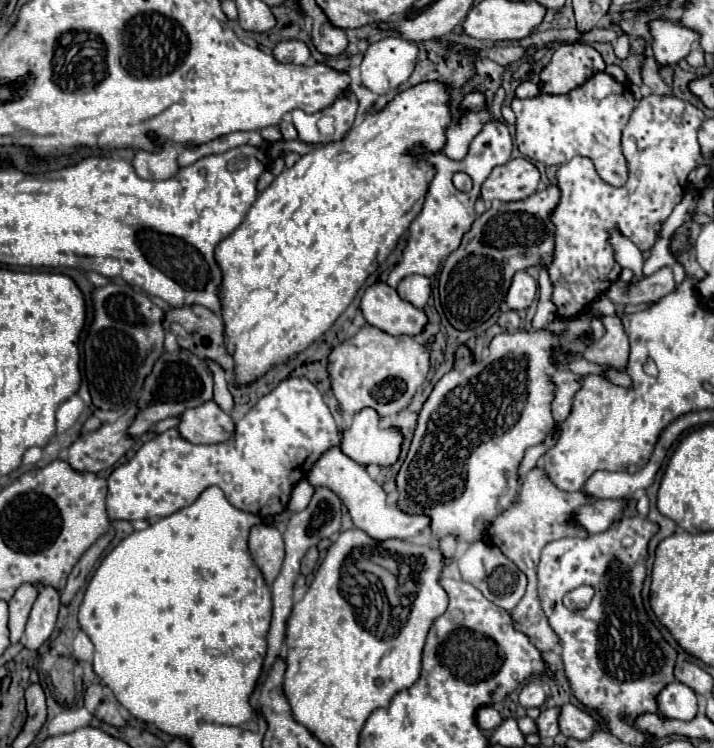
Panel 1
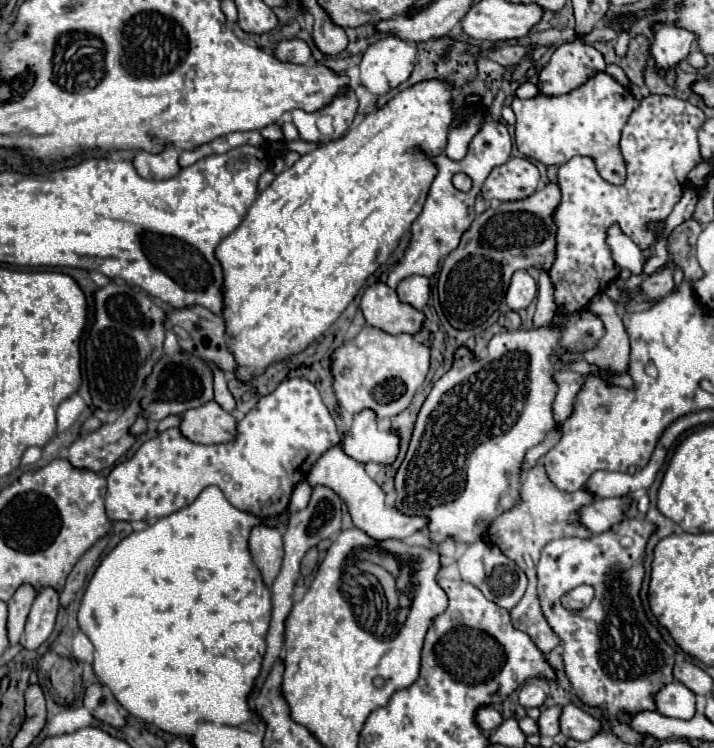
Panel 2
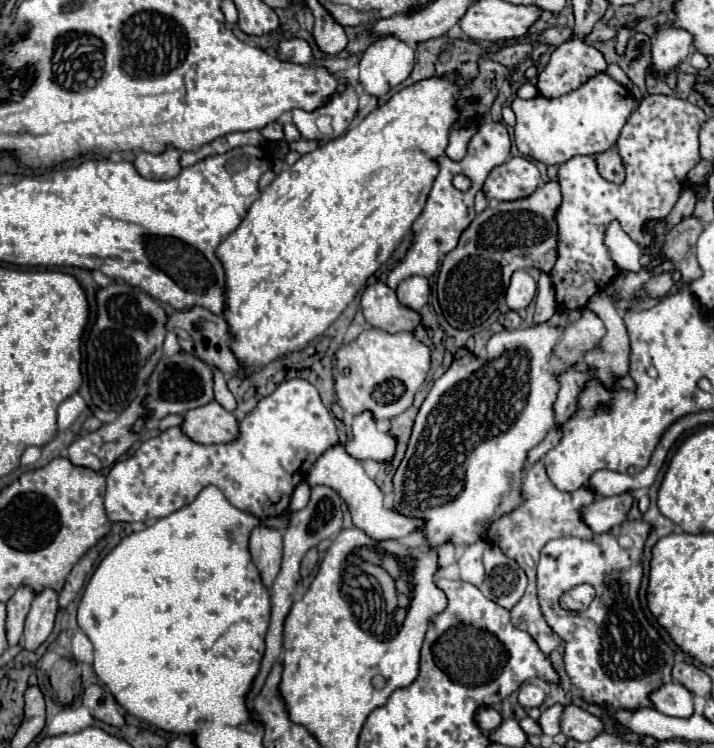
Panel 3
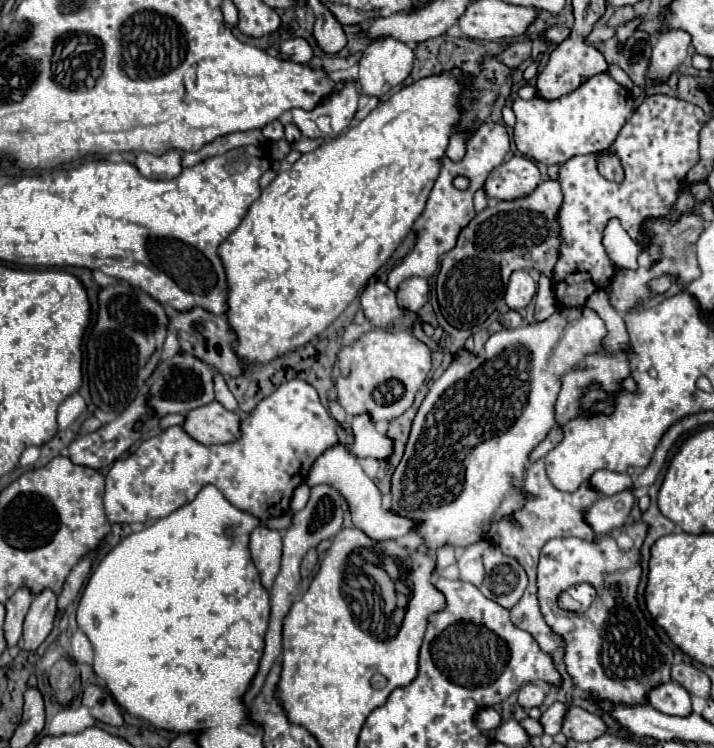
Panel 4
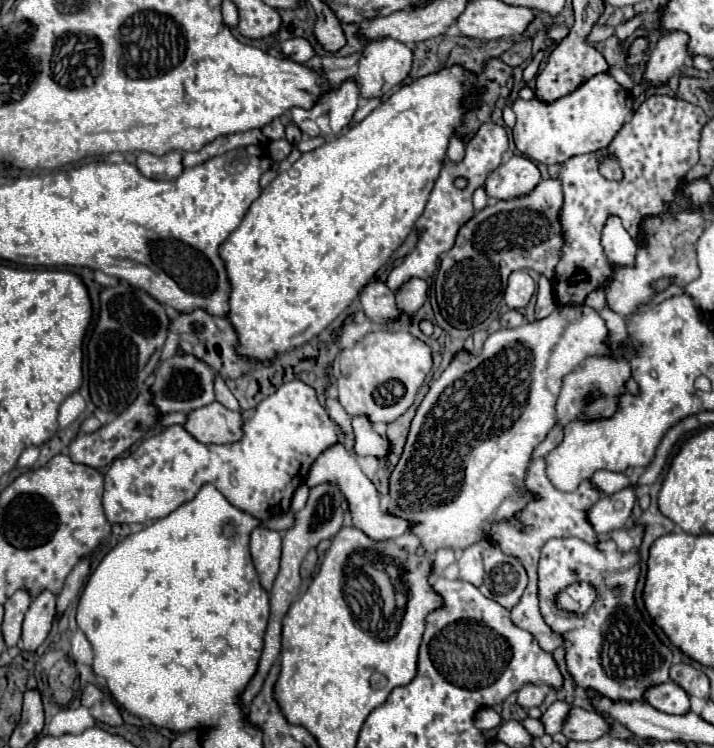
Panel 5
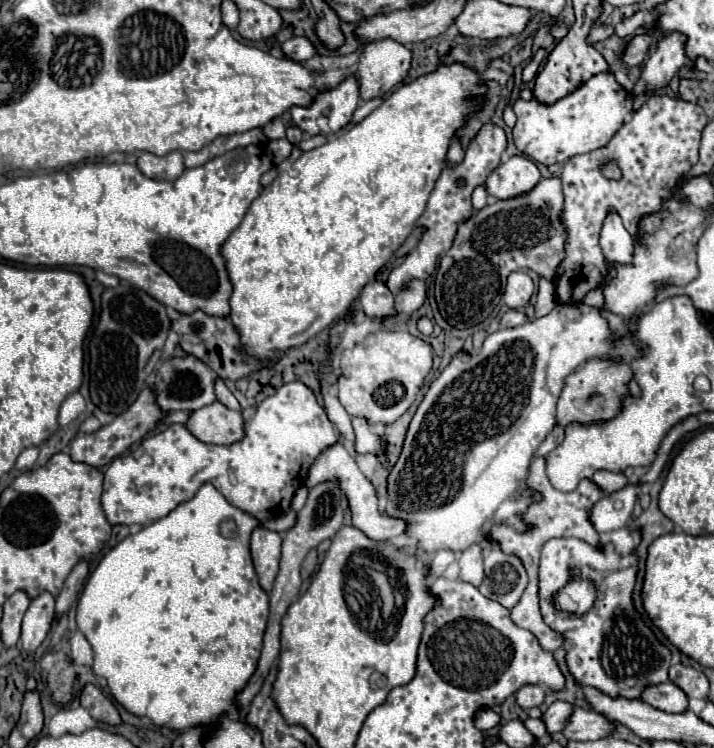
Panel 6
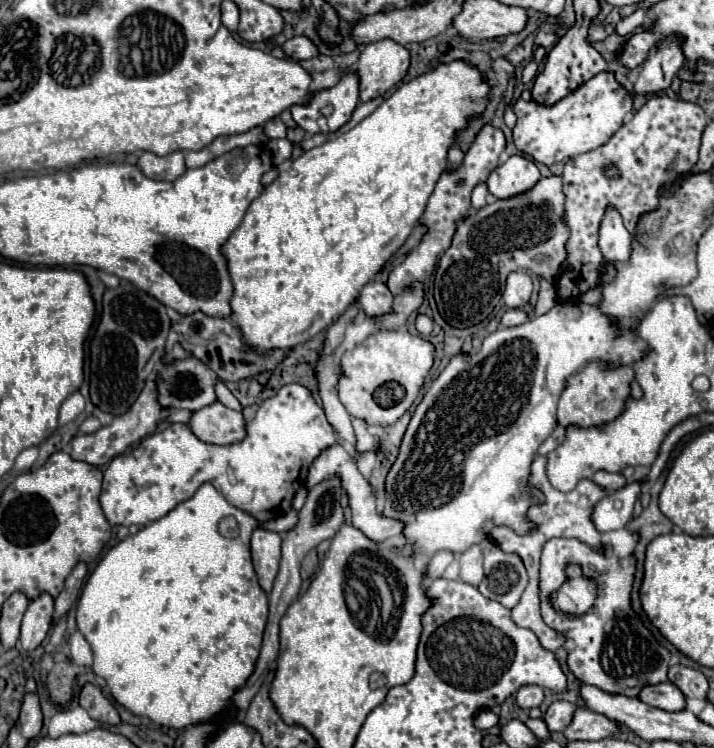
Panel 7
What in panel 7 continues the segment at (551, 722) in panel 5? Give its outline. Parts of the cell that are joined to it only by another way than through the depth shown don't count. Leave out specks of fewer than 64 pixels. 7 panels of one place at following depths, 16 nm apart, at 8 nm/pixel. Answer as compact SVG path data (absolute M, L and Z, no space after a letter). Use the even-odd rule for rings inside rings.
M556 700L544 714L550 732L562 732L572 722L574 712L576 712L576 704L566 700Z

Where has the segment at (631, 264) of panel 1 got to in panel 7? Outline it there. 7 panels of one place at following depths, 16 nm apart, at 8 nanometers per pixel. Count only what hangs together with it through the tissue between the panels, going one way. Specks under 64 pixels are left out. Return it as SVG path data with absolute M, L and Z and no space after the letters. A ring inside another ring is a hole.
M608 206L598 230L598 246L604 260L628 260L630 256L630 232L622 224L622 216L616 208Z

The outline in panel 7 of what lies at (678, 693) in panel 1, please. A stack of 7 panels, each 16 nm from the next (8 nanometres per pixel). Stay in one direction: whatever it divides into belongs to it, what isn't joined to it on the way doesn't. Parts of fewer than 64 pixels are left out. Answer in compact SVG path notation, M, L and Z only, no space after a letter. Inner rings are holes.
M670 682L644 686L638 694L638 700L642 700L648 706L654 706L654 708L664 708L668 712L684 710L684 704L686 704L684 696L680 696L680 690Z

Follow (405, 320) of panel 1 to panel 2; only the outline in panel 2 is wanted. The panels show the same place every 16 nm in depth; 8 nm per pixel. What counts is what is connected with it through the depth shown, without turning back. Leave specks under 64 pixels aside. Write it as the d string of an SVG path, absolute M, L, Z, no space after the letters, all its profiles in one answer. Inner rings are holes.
M376 282L368 286L362 294L362 312L370 326L376 326L388 334L416 334L422 324L422 312L398 300L396 290L386 286L384 282Z

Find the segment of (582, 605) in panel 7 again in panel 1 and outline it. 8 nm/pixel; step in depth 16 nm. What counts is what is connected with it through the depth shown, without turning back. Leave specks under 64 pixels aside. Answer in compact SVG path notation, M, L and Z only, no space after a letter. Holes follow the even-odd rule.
M580 586L580 588L572 590L570 596L576 598L576 604L578 604L580 608L586 608L586 606L590 604L592 596L594 596L594 588L592 588L592 586Z

